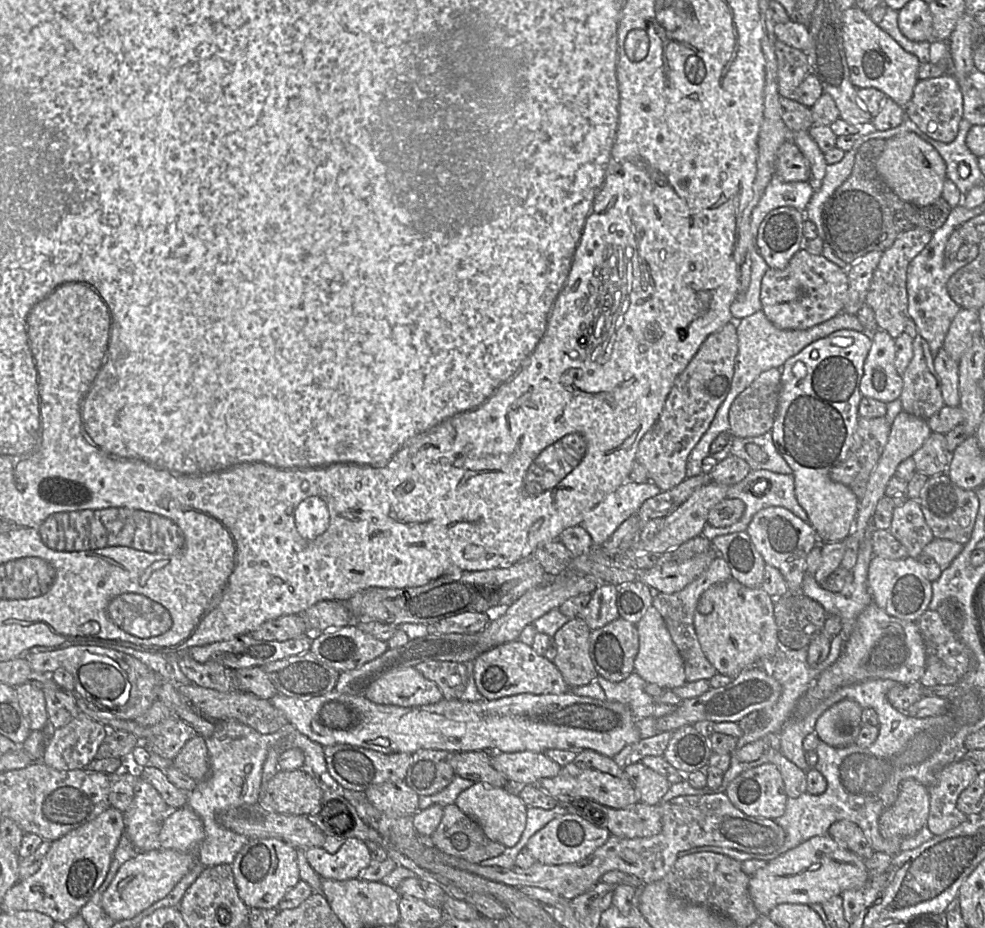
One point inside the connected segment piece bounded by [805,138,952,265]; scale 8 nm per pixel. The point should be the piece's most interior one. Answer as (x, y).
(862, 215)

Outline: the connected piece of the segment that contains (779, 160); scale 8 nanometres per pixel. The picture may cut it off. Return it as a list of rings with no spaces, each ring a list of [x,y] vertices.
[[[787,140],[779,148],[776,157],[775,174],[784,182],[809,180],[809,162],[793,140]]]

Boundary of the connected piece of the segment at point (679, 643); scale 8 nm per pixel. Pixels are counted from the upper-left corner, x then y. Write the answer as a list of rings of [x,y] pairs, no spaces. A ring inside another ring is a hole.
[[[718,556],[696,580],[683,590],[672,594],[659,593],[653,598],[653,607],[663,617],[671,638],[683,659],[686,682],[695,682],[702,679],[710,680],[718,673],[701,648],[695,630],[694,615],[703,593],[713,585],[729,579],[732,579],[730,567],[723,558]]]

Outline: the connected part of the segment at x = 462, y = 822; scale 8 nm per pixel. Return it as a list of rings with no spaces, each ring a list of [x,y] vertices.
[[[455,803],[444,807],[442,820],[431,836],[434,847],[441,852],[476,864],[506,850],[503,844],[491,840]]]

